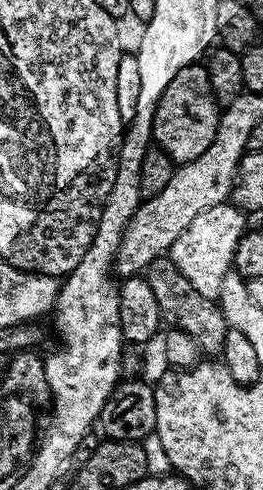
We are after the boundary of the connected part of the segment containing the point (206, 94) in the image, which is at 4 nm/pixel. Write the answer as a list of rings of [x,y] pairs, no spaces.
[[[195,63],[178,71],[165,88],[156,107],[153,144],[163,149],[175,163],[185,163],[204,155],[218,130],[220,106],[208,79],[205,64]]]

